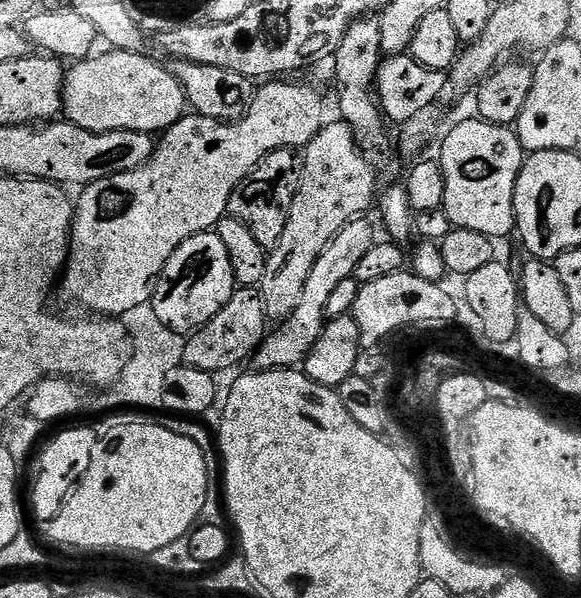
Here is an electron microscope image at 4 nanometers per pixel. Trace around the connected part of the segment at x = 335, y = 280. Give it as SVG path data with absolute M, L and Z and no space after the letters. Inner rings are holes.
M368 219L346 223L346 227L342 227L342 231L334 235L330 247L326 247L326 251L318 255L318 263L314 263L314 271L310 271L310 279L306 279L306 291L302 291L302 303L298 303L294 315L287 321L277 324L276 330L273 328L252 354L250 365L253 370L294 369L303 366L304 360L308 358L314 343L318 343L324 330L326 303L329 302L331 293L343 281L356 276L358 263L362 263L363 257L370 252L370 247L375 245L377 240L378 234L372 230Z

